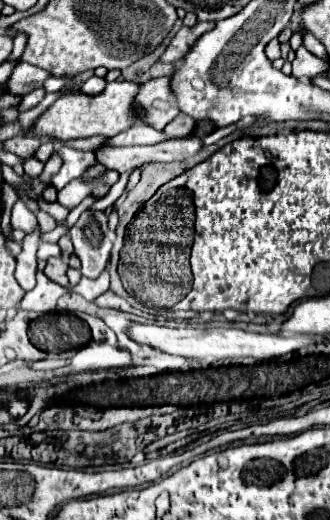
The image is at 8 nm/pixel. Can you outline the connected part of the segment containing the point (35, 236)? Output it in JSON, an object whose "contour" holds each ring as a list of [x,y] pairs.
{"contour":[[[40,230],[32,232],[32,235],[28,235],[24,241],[22,241],[22,253],[16,257],[18,261],[18,267],[16,267],[16,281],[20,283],[20,287],[24,291],[32,289],[36,279],[36,249],[38,249],[38,243],[40,243]]]}

